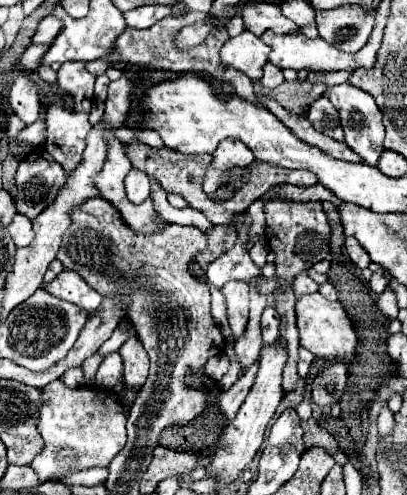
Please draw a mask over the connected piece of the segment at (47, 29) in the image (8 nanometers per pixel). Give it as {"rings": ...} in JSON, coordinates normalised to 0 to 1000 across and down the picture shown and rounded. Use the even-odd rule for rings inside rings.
{"rings":[[[108,34],[93,51],[93,63],[84,67],[79,75],[79,87],[128,87],[138,79],[138,71],[147,67],[152,51],[147,51],[147,38],[138,34]]]}

